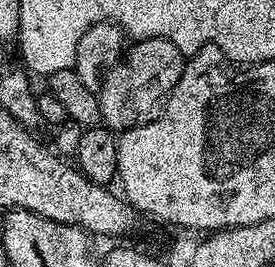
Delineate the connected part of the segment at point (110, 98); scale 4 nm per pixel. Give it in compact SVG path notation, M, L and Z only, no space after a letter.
M146 39L133 43L106 76L97 93L101 123L114 132L146 124L161 112L167 97L179 84L185 68L185 55L166 39Z

